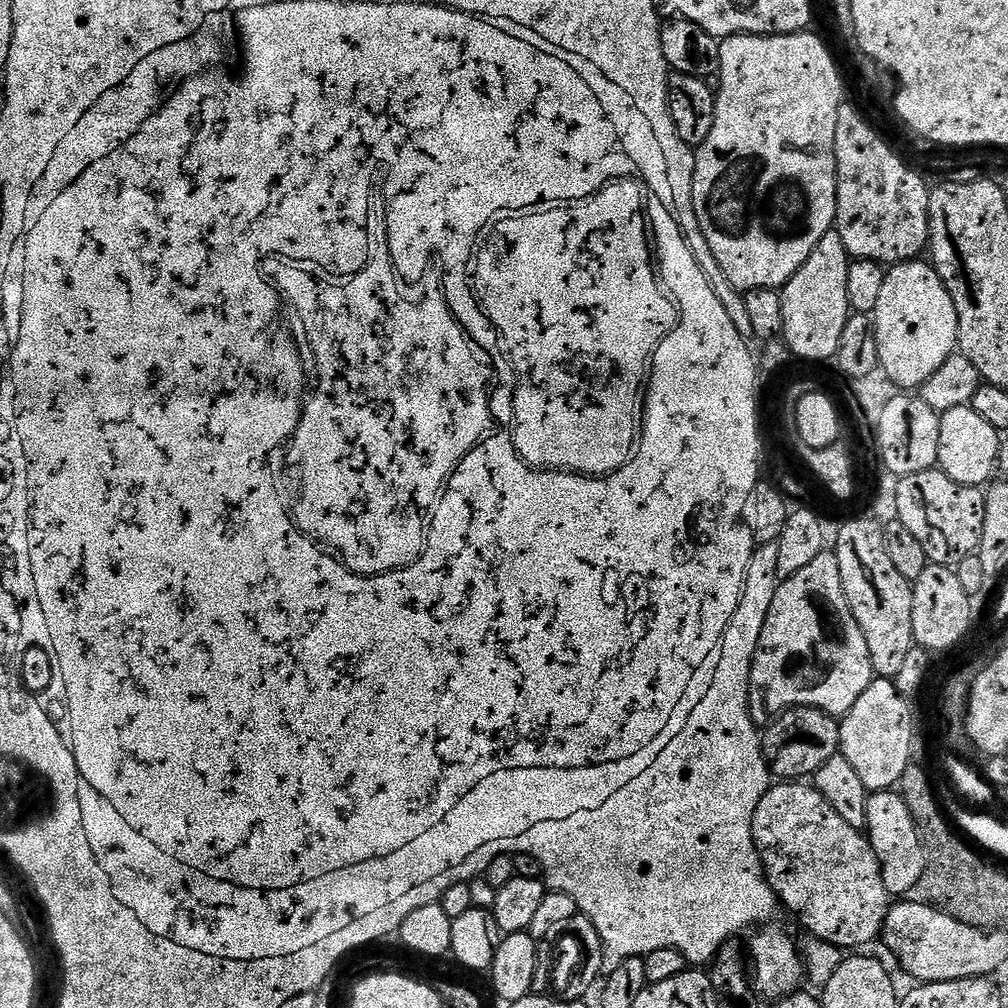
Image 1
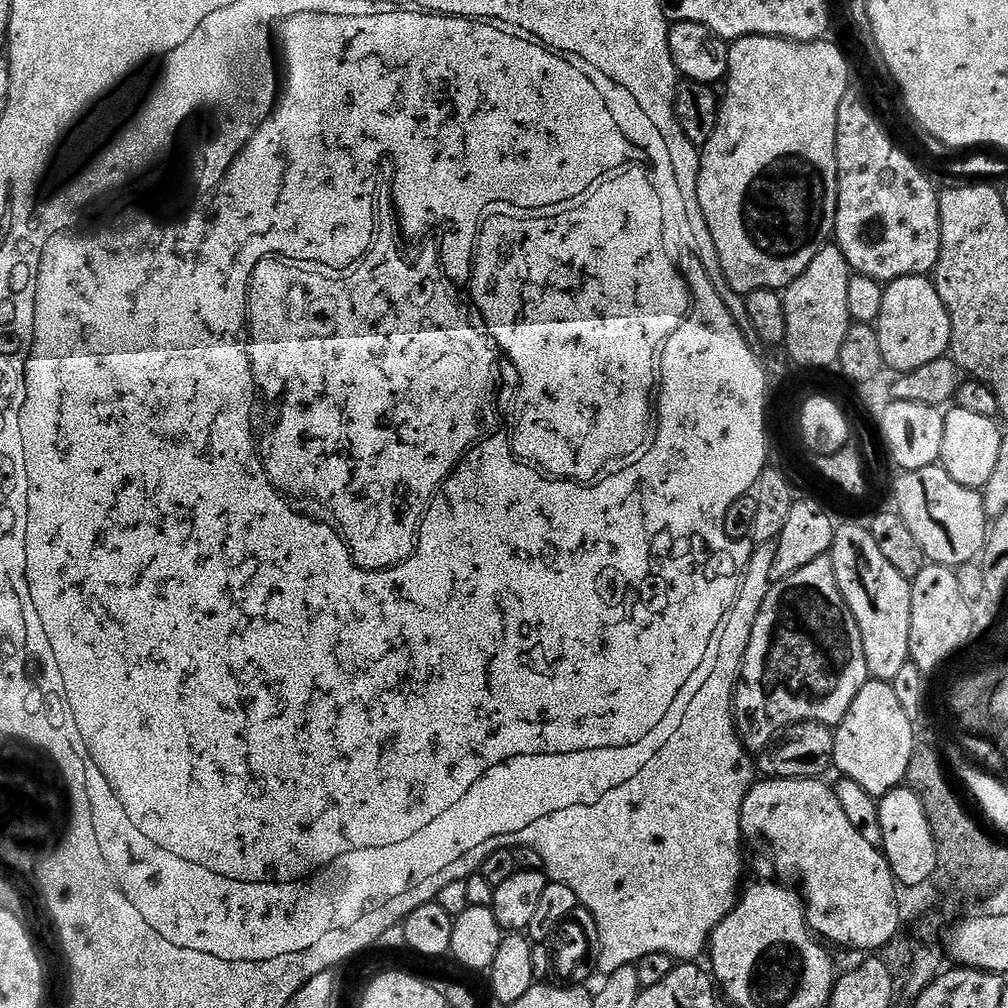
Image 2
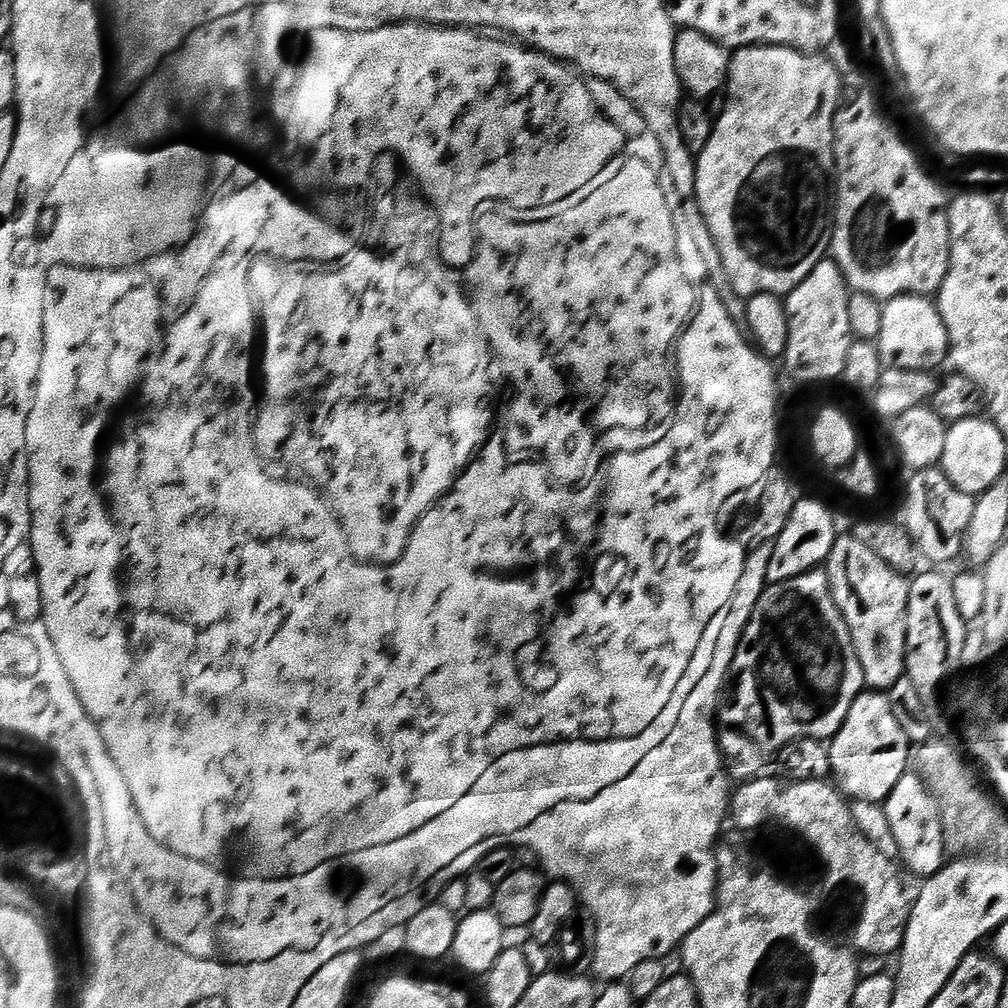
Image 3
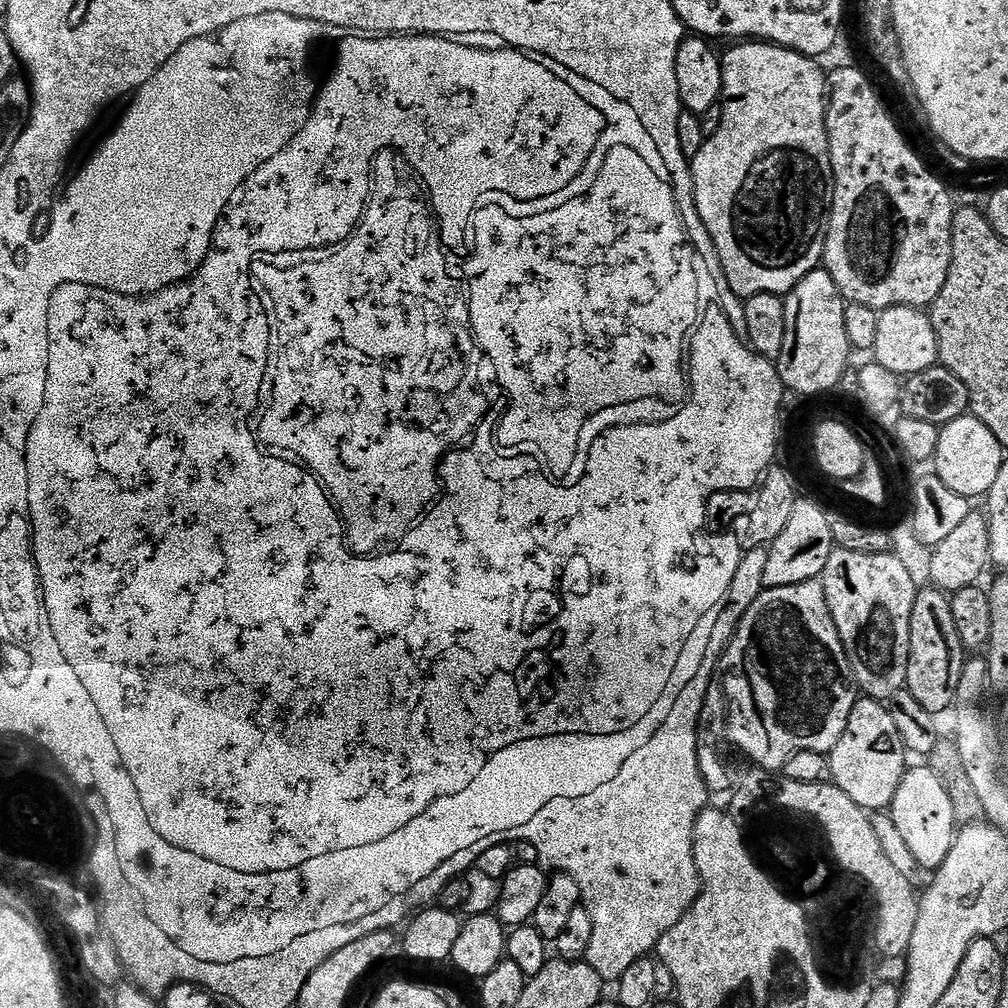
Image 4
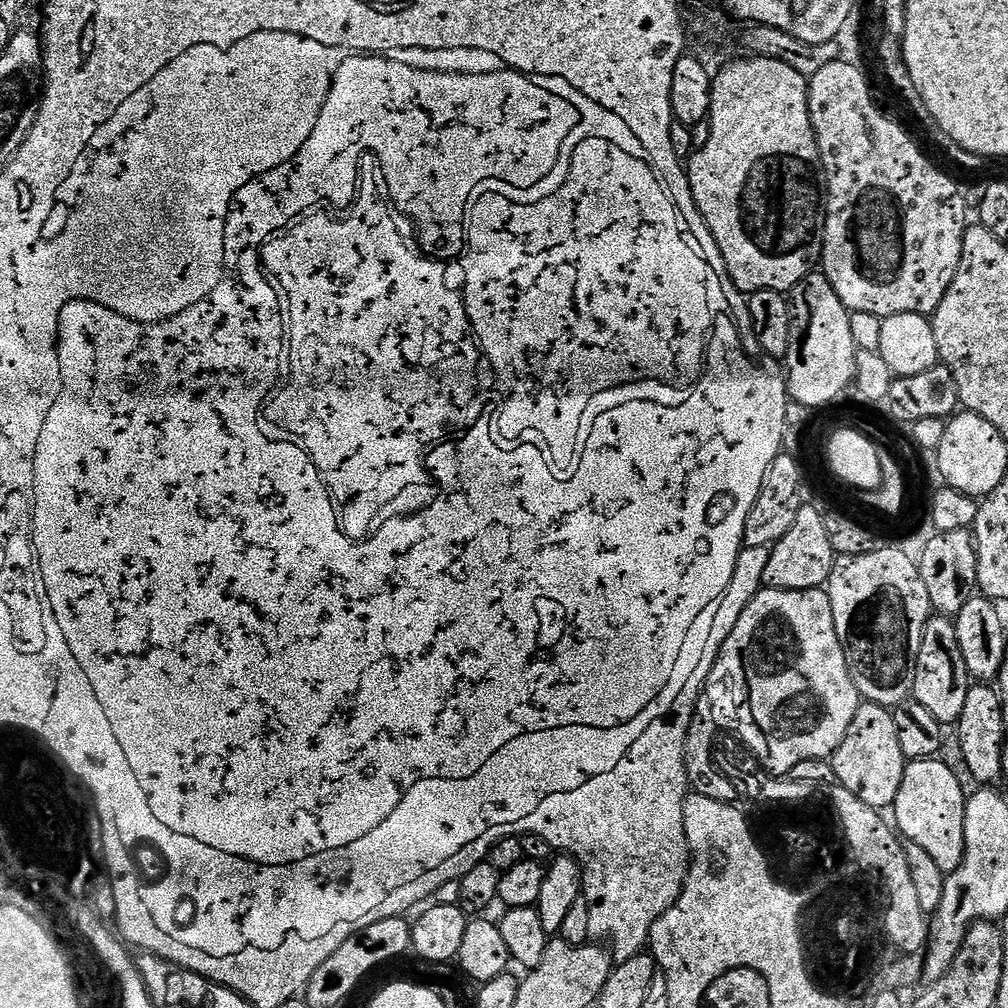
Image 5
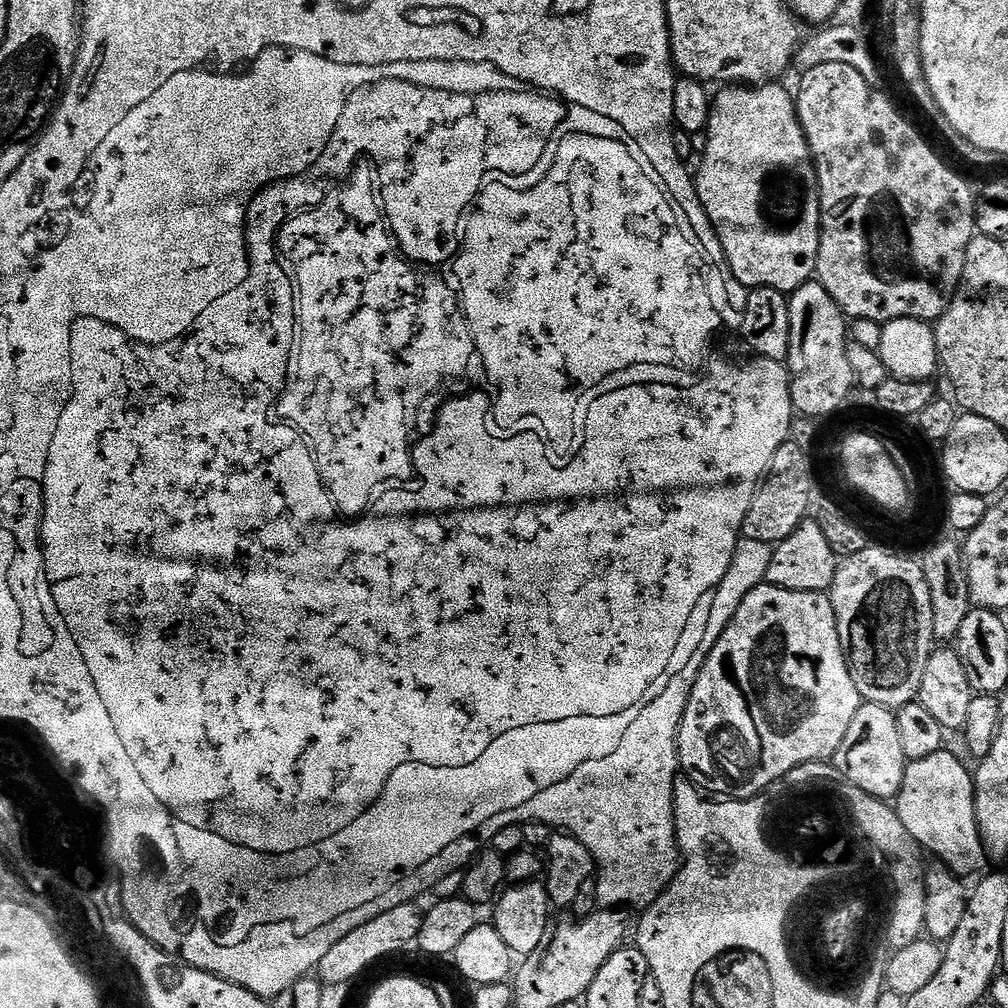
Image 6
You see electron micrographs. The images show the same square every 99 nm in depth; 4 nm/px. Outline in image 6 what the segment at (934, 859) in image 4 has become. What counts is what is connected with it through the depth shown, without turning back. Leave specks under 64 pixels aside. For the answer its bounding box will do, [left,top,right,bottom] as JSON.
[894,750,986,878]

